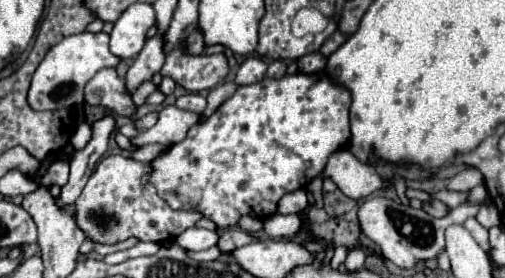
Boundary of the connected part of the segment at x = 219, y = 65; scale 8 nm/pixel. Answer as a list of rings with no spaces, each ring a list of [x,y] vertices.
[[[174,49],[166,55],[160,75],[172,77],[186,91],[206,91],[224,81],[228,75],[228,61],[224,53],[192,57],[182,49]]]

